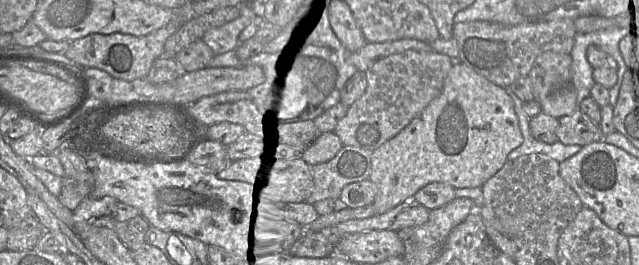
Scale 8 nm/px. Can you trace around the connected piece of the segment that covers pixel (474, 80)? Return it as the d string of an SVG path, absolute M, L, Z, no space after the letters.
M454 61L441 93L396 136L372 152L369 179L377 186L372 205L375 213L384 214L411 200L418 190L432 182L449 184L455 189L482 187L502 168L507 155L522 142L523 137L507 89L491 83L462 62Z

